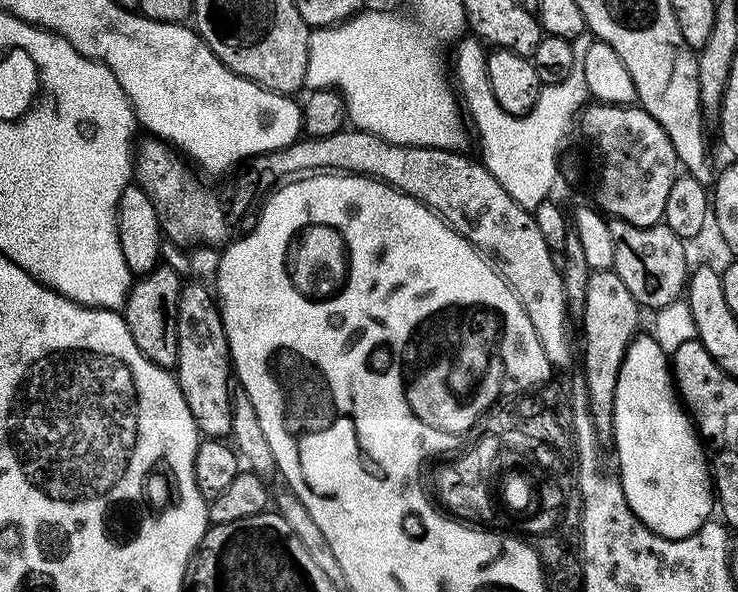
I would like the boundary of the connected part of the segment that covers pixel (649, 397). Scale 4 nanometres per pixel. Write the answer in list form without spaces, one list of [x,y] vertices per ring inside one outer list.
[[[637,334],[624,350],[612,411],[612,442],[616,444],[618,475],[632,513],[660,537],[681,540],[706,524],[714,512],[714,485],[707,453],[689,413],[679,400],[670,356],[651,334]]]

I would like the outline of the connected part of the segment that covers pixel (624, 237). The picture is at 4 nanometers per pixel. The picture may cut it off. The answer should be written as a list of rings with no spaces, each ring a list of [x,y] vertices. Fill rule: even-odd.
[[[617,219],[609,223],[609,228],[614,242],[612,268],[618,278],[626,282],[626,290],[634,294],[641,306],[655,310],[685,295],[690,265],[688,266],[688,256],[684,253],[685,241],[680,240],[674,230],[667,228],[662,222],[643,228]]]

